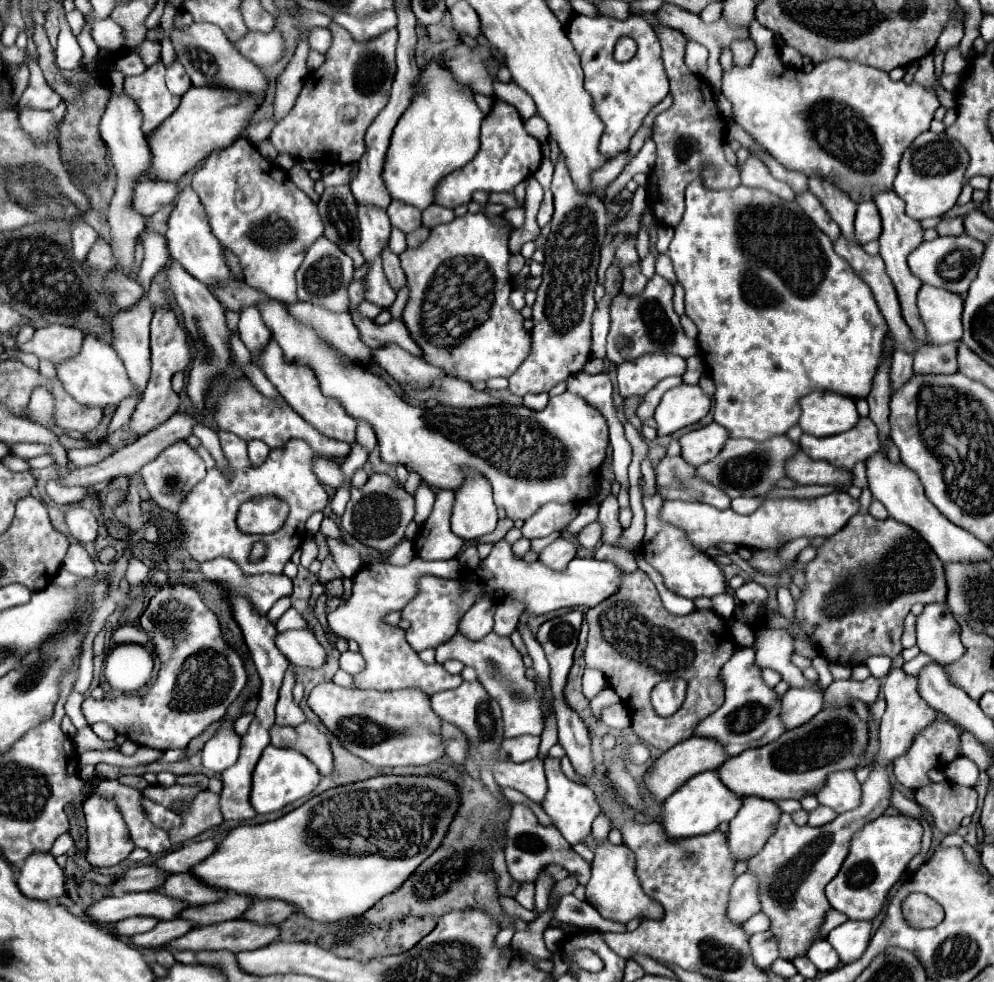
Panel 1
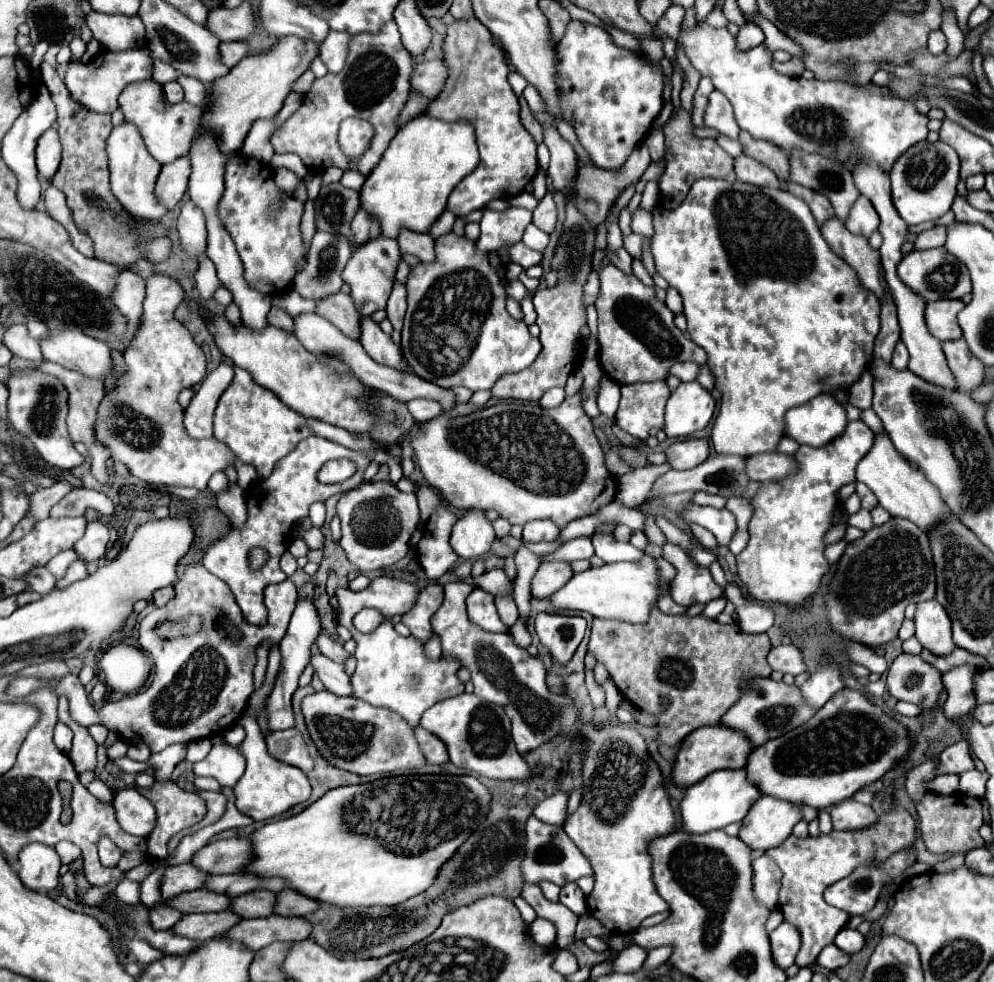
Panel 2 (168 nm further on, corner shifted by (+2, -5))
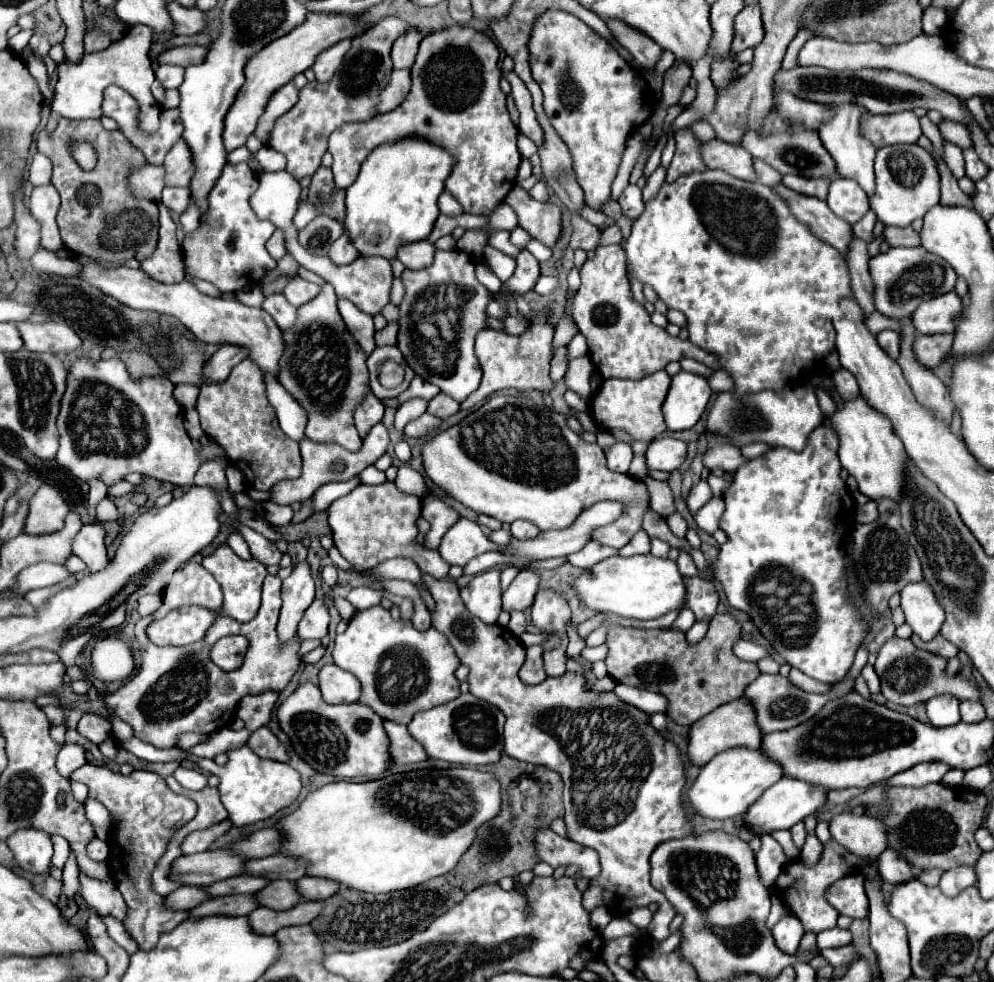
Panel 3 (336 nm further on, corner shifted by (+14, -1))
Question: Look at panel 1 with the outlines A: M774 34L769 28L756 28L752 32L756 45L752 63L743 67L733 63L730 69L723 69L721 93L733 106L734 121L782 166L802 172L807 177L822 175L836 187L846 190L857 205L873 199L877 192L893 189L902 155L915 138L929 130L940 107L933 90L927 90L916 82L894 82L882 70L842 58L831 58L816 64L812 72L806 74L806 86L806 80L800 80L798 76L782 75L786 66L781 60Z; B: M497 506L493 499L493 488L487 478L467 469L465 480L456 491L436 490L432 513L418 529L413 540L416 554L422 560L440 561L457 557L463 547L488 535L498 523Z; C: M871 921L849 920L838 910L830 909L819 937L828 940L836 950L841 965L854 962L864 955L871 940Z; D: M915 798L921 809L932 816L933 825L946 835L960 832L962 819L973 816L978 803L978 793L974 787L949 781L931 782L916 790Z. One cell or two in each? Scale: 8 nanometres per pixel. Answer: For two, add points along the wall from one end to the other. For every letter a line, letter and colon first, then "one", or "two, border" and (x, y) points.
A: one
B: two, border (455, 491), (450, 528), (466, 543)
C: two, border (848, 920), (840, 923), (825, 938)
D: one

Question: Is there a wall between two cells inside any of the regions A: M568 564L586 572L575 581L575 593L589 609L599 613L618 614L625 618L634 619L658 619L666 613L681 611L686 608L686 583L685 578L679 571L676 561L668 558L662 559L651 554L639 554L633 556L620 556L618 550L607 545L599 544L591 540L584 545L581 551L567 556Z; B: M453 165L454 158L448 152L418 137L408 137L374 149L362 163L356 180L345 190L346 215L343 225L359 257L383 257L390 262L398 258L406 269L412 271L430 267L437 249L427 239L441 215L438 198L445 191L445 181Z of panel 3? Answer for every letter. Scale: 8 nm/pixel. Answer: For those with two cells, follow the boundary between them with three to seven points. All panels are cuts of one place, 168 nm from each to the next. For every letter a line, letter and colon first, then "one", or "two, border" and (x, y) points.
A: two, border (617, 554), (601, 560), (586, 571)
B: two, border (426, 240), (415, 240), (404, 244), (397, 251), (397, 257)

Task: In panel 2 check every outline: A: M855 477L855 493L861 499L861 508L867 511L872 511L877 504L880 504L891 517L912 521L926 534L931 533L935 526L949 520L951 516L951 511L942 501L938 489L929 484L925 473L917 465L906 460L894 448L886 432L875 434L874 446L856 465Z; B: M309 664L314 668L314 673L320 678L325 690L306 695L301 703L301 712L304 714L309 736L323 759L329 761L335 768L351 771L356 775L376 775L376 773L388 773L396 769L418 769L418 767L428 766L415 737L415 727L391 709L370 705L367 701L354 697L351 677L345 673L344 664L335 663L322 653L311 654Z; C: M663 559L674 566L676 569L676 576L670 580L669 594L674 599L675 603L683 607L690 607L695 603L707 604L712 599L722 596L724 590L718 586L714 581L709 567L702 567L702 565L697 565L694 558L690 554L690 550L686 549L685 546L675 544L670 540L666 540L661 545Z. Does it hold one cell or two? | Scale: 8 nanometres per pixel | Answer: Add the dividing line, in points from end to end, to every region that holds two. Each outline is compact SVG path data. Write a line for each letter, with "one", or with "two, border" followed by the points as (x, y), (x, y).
A: two, border (856, 481), (863, 482), (879, 503)
B: two, border (325, 690), (338, 695), (352, 696)
C: one

